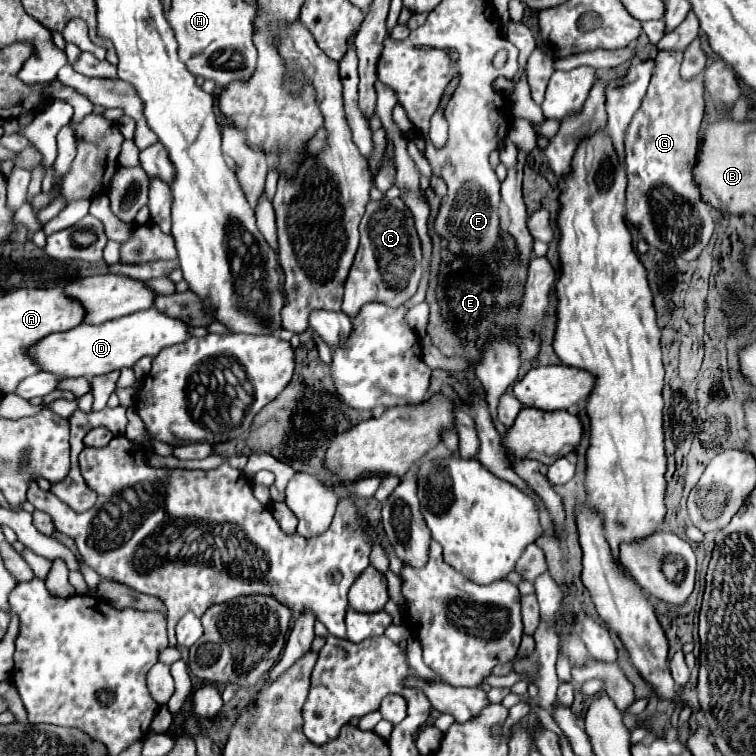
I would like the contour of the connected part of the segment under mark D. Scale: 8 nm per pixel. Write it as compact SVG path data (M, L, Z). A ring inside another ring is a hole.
M157 308L135 312L117 320L109 320L103 324L79 324L73 330L49 334L43 342L37 342L31 348L35 362L39 362L41 370L53 372L65 378L77 376L99 376L113 370L133 368L139 358L151 356L155 358L165 346L181 344L191 338L191 326L179 318L171 318Z

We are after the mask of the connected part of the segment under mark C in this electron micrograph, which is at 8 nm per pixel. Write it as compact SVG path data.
M383 198L379 202L369 202L367 212L359 226L361 244L351 266L351 274L345 282L345 298L343 312L355 316L359 308L367 302L385 302L389 306L401 306L409 302L415 294L421 280L421 240L413 224L411 210L403 204L401 198L389 200Z

